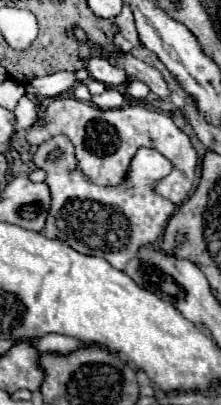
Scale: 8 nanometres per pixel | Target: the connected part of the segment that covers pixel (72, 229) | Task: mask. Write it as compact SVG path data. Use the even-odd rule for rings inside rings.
M64 136L52 138L44 146L40 146L34 154L34 164L48 172L46 184L52 192L52 208L46 220L44 236L64 240L80 254L104 258L116 270L122 270L128 264L128 258L132 258L132 254L136 254L136 250L144 242L156 242L162 236L168 218L176 210L172 202L160 198L158 194L152 194L154 182L164 178L164 174L172 170L172 164L160 152L150 148L140 148L136 152L136 156L132 158L128 180L118 188L102 188L90 184L84 174L76 170L72 144ZM54 148L60 148L60 156L54 162L48 162L48 154Z

